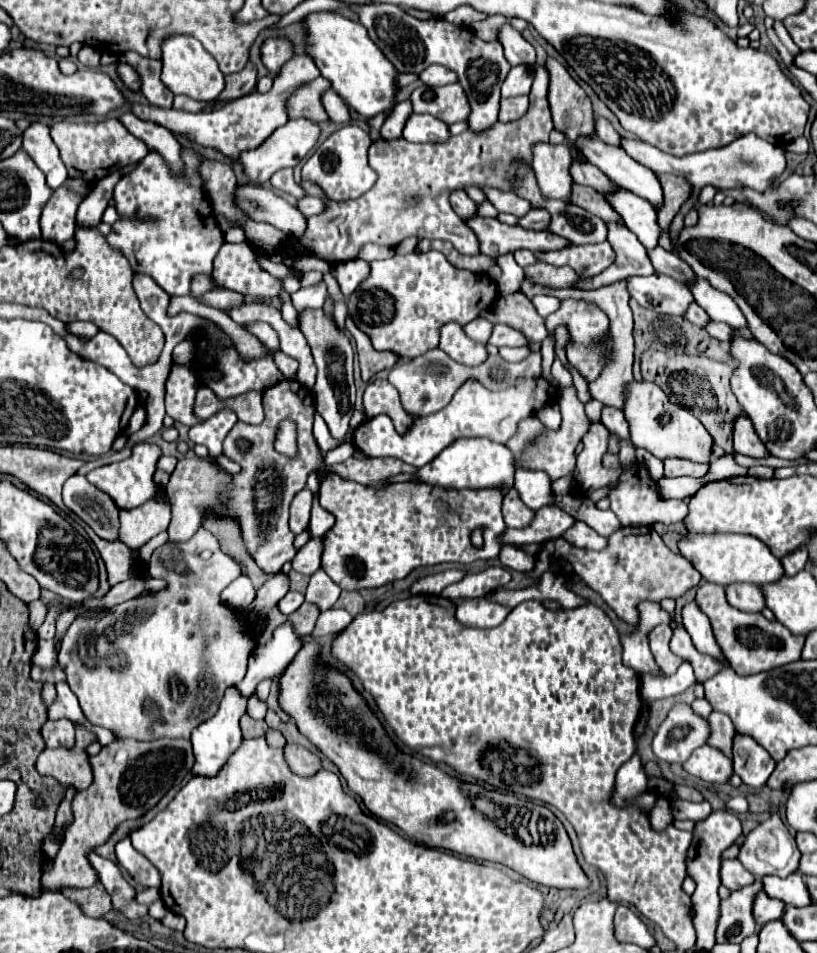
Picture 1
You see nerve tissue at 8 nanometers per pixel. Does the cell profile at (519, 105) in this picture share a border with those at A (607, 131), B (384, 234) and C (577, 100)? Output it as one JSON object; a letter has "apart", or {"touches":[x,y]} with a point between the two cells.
{"A":"apart","B":{"touches":[520,116]},"C":"apart"}

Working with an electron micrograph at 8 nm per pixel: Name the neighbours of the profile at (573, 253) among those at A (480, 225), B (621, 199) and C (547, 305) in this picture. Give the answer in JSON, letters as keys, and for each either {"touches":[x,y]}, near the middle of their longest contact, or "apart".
{"A":{"touches":[553,249]},"B":"apart","C":"apart"}

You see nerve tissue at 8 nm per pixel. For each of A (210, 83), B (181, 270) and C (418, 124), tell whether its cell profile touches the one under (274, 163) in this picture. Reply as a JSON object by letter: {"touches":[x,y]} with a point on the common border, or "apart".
{"A":"apart","B":"apart","C":"apart"}

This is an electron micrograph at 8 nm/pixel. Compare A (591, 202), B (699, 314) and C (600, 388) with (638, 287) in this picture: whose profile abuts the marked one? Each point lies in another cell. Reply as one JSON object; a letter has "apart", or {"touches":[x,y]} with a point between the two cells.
{"A":"apart","B":{"touches":[688,308]},"C":{"touches":[627,288]}}

